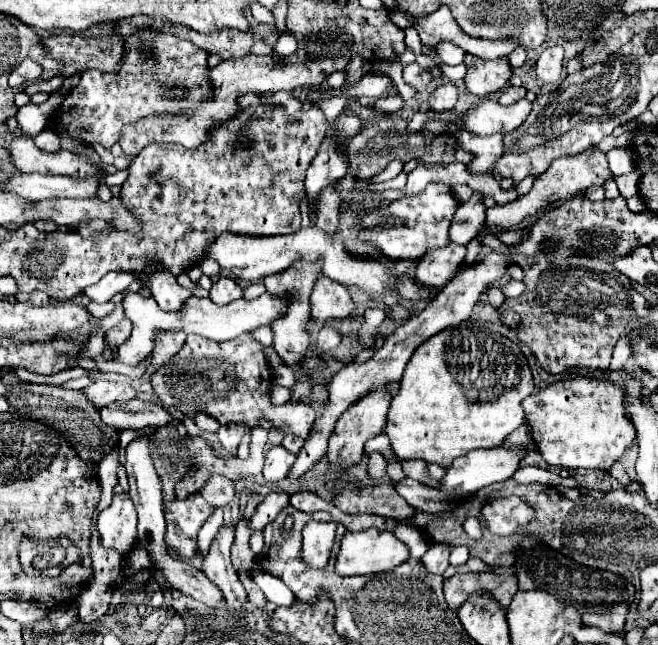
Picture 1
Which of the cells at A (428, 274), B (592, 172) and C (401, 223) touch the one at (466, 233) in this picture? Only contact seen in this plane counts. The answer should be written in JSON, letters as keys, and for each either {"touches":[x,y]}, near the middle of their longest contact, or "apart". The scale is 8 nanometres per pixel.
{"A":{"touches":[458,244]},"B":{"touches":[485,217]},"C":{"touches":[449,223]}}

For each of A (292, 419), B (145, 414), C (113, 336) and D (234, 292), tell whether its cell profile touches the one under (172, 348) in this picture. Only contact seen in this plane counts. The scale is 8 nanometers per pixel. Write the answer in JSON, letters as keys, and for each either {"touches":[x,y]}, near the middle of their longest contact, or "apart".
{"A":{"touches":[176,353]},"B":"apart","C":"apart","D":"apart"}

